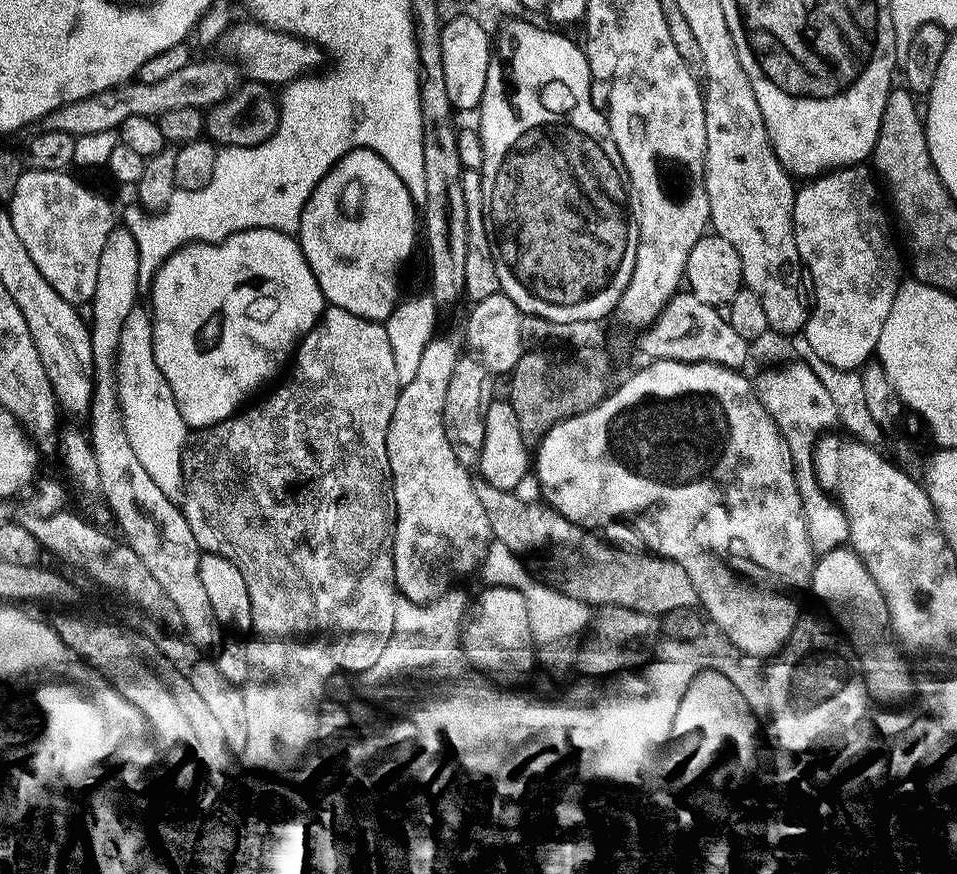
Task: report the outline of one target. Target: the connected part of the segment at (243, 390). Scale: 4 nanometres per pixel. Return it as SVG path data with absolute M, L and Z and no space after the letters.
M248 229L234 235L230 235L226 242L222 242L219 248L211 254L184 254L173 259L163 269L158 280L160 286L160 312L158 311L158 325L160 327L160 353L164 359L166 370L178 390L178 398L186 404L186 410L191 419L208 420L204 422L219 422L230 420L236 415L239 408L245 407L249 399L248 391L252 383L263 374L264 356L284 356L289 354L303 341L303 338L318 322L318 318L326 311L324 291L310 268L309 259L299 239L295 235L283 232L270 232L262 229Z

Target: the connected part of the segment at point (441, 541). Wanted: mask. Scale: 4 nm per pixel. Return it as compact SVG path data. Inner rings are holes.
M433 319L427 330L427 342L423 346L418 370L414 372L414 378L401 387L400 397L394 406L394 422L390 422L388 453L396 499L394 574L401 597L415 604L433 604L453 591L463 576L481 567L488 547L494 542L490 518L486 518L486 509L478 498L476 480L464 469L445 421L450 408L450 386L454 386L458 362L464 357L469 344L467 328L448 331L446 326Z

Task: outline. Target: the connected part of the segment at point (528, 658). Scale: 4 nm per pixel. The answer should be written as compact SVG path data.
M489 588L483 589L484 593L480 597L471 601L468 614L464 617L464 627L460 629L460 642L464 646L464 653L468 655L468 660L472 663L472 667L477 672L483 674L487 679L495 682L500 686L520 686L520 683L531 674L532 671L537 671L538 661L536 659L536 647L534 646L534 638L530 630L530 610L526 610L526 598L522 598L522 594L518 594L518 590L513 588Z

